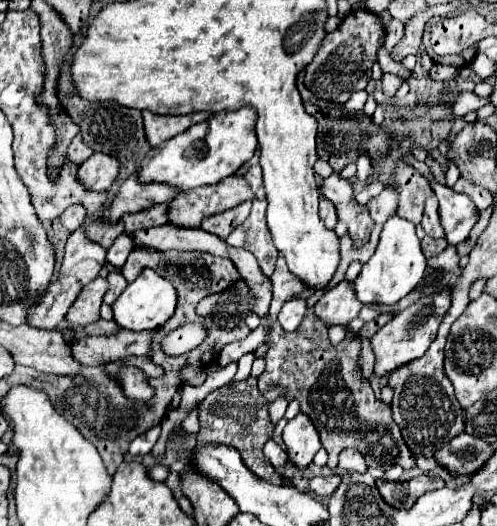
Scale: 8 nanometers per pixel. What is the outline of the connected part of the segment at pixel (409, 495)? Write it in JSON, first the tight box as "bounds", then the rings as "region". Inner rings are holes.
{"bounds":[377,475,445,509],"region":[[[419,475],[419,477],[411,477],[409,481],[397,481],[397,483],[387,483],[387,481],[377,479],[377,489],[383,501],[397,509],[413,507],[413,503],[421,495],[441,489],[441,487],[445,487],[445,481],[431,475]]]}

